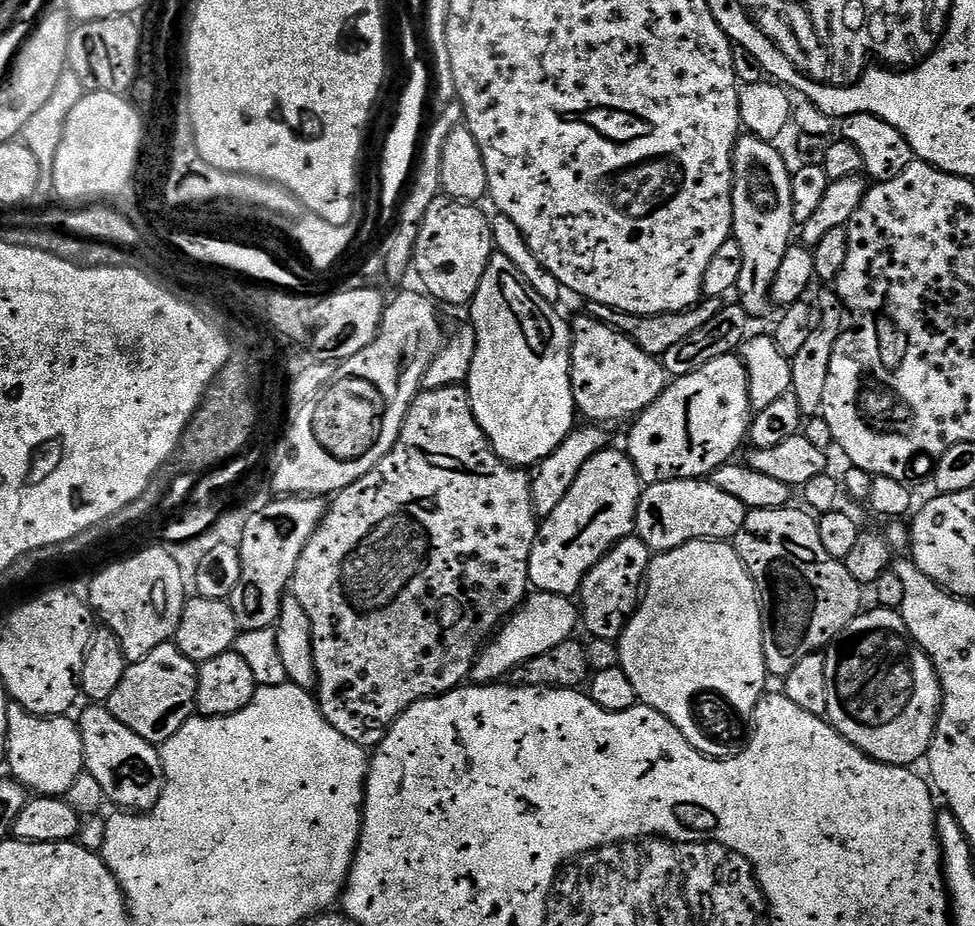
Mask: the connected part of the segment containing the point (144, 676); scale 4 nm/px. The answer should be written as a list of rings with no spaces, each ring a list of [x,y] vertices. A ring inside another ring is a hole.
[[[169,642],[158,646],[158,650],[150,650],[150,654],[146,654],[146,658],[142,658],[137,664],[129,664],[122,682],[118,682],[114,694],[110,694],[106,707],[110,714],[114,714],[114,718],[118,718],[118,722],[122,722],[122,726],[130,726],[134,734],[159,746],[166,743],[174,734],[178,734],[178,730],[182,730],[184,723],[196,712],[197,690],[198,665],[186,658],[186,654],[182,654],[182,650],[178,650],[175,643]]]

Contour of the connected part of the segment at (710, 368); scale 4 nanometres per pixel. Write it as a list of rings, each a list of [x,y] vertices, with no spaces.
[[[736,354],[714,358],[714,362],[706,362],[706,366],[702,366],[702,370],[694,370],[694,374],[675,377],[664,393],[631,421],[626,451],[645,485],[708,478],[717,468],[729,463],[740,443],[748,440],[748,426],[753,415],[748,371],[743,359]]]

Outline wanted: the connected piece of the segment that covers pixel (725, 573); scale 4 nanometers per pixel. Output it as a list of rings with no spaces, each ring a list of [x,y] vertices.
[[[695,540],[669,552],[653,555],[652,563],[648,566],[648,575],[642,589],[640,604],[630,618],[626,630],[620,635],[618,645],[620,652],[618,666],[634,685],[637,701],[658,710],[666,719],[674,722],[674,726],[678,726],[678,730],[684,735],[686,742],[690,742],[690,746],[694,746],[703,756],[713,760],[731,760],[746,747],[754,727],[756,707],[760,697],[765,695],[763,683],[766,682],[768,667],[764,661],[764,613],[760,611],[756,584],[731,543],[723,540]]]

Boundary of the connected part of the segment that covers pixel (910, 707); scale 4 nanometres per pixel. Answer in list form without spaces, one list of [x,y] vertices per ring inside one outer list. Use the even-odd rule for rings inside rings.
[[[879,606],[873,607],[873,609],[873,612],[861,611],[860,615],[852,619],[826,649],[826,706],[828,707],[826,719],[838,734],[842,734],[842,738],[846,738],[851,744],[858,746],[858,750],[862,750],[870,758],[883,764],[912,766],[915,765],[915,760],[923,761],[927,757],[928,748],[932,745],[934,738],[936,720],[940,717],[940,703],[944,697],[944,691],[940,688],[940,679],[934,670],[932,659],[914,642],[910,630],[906,630],[906,622],[901,618],[899,611]]]

